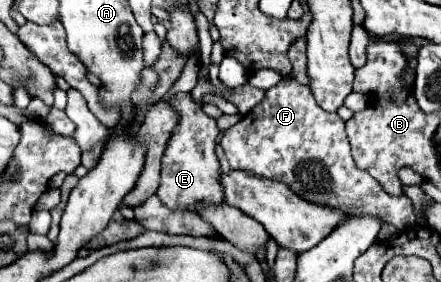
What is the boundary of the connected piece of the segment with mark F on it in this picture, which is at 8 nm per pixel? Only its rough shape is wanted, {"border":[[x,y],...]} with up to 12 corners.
{"border":[[281,81],[221,137],[233,171],[399,232],[417,215],[351,157],[345,123]]}

